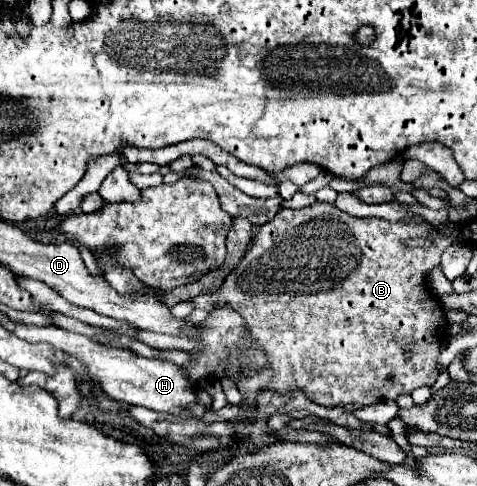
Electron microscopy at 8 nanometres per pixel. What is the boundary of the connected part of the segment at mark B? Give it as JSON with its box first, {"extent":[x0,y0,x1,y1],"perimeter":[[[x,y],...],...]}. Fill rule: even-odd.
{"extent":[193,201,453,409],"perimeter":[[[315,201],[313,205],[293,211],[293,209],[281,209],[269,223],[265,223],[255,239],[253,249],[241,259],[241,263],[229,273],[229,277],[225,279],[223,287],[217,293],[207,293],[207,295],[199,295],[193,299],[195,307],[211,311],[217,305],[231,305],[237,313],[243,315],[247,327],[249,327],[249,339],[241,339],[239,345],[241,347],[249,347],[253,343],[259,343],[261,347],[265,347],[267,351],[267,363],[261,371],[243,371],[243,379],[239,379],[239,389],[245,395],[245,401],[241,403],[241,407],[255,407],[255,393],[261,389],[273,389],[273,391],[293,391],[293,389],[303,389],[307,393],[307,397],[319,405],[325,407],[337,407],[337,405],[345,405],[347,409],[363,409],[367,405],[373,405],[381,399],[397,399],[403,393],[411,393],[413,389],[421,387],[421,385],[433,385],[439,377],[437,371],[437,357],[439,351],[443,347],[443,341],[447,337],[447,327],[449,321],[445,319],[445,313],[441,309],[439,299],[433,295],[433,291],[429,291],[427,287],[427,275],[439,267],[441,261],[441,253],[451,245],[453,241],[439,233],[431,223],[391,223],[385,219],[377,219],[377,217],[351,217],[343,211],[339,211],[335,205],[331,203],[319,203]],[[407,239],[427,239],[429,243],[421,245],[421,247],[407,247],[405,241]],[[405,353],[411,353],[411,359],[405,359]]]}

